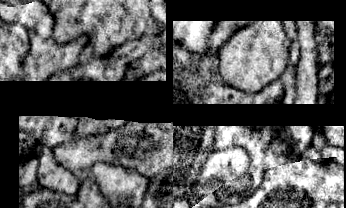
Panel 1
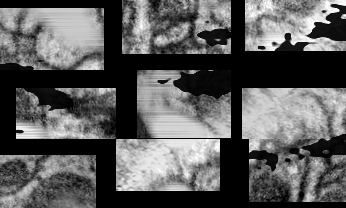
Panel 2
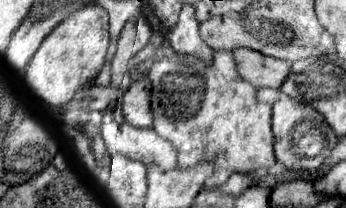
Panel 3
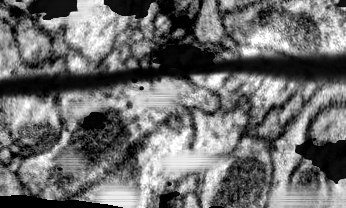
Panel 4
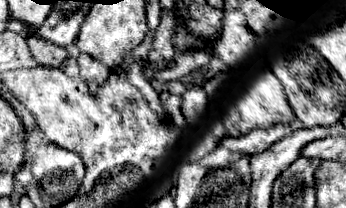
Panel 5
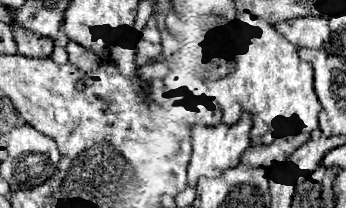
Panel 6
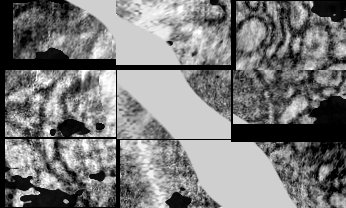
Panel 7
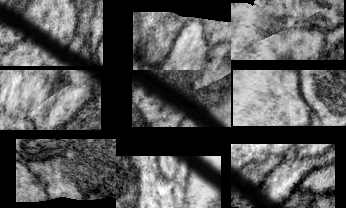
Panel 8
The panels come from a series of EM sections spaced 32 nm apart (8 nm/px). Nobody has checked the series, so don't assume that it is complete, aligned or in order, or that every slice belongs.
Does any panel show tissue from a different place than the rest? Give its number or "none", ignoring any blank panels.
7

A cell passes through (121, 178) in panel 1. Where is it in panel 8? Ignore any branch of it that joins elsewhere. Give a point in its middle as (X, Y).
(307, 46)

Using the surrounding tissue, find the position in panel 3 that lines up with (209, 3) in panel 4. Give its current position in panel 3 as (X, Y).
(189, 9)

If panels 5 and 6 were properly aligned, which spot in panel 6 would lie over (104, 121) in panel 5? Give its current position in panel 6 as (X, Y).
(85, 106)

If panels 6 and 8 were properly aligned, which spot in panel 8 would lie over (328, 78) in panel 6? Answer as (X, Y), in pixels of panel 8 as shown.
(315, 87)

